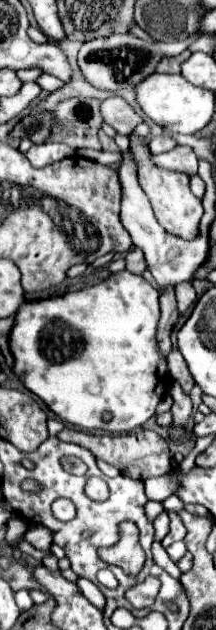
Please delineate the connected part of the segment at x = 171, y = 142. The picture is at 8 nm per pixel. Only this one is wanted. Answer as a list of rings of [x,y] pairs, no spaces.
[[[157,135],[157,137],[151,139],[149,145],[151,145],[153,153],[163,153],[163,151],[171,151],[177,145],[177,141],[169,135]]]

